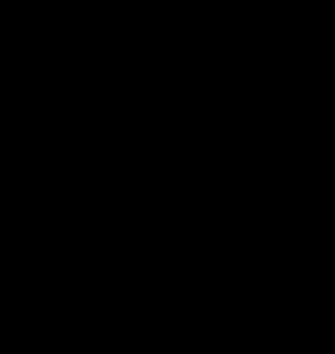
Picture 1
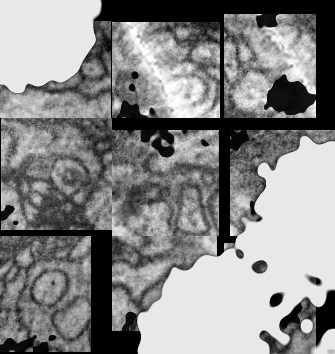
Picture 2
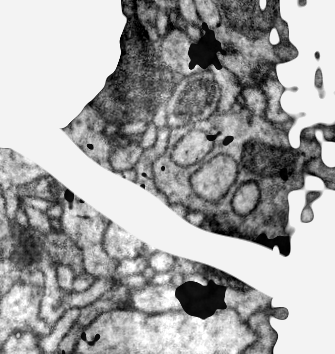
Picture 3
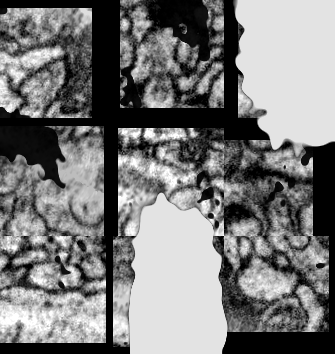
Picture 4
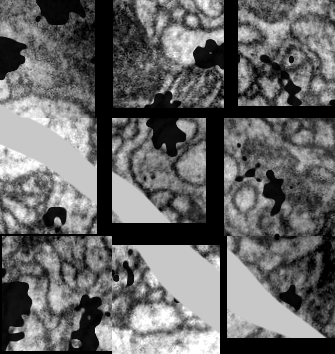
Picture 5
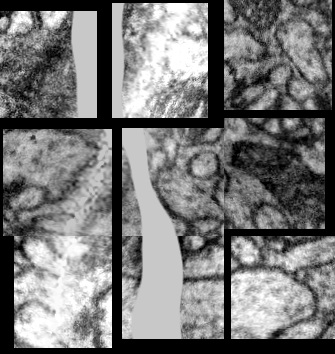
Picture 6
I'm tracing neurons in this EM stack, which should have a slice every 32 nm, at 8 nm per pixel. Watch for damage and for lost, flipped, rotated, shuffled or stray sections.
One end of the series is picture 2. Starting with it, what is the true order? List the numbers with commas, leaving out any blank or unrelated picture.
2, 4, 3, 5, 6

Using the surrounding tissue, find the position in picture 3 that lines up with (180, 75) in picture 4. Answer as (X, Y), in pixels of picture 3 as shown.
(40, 336)

